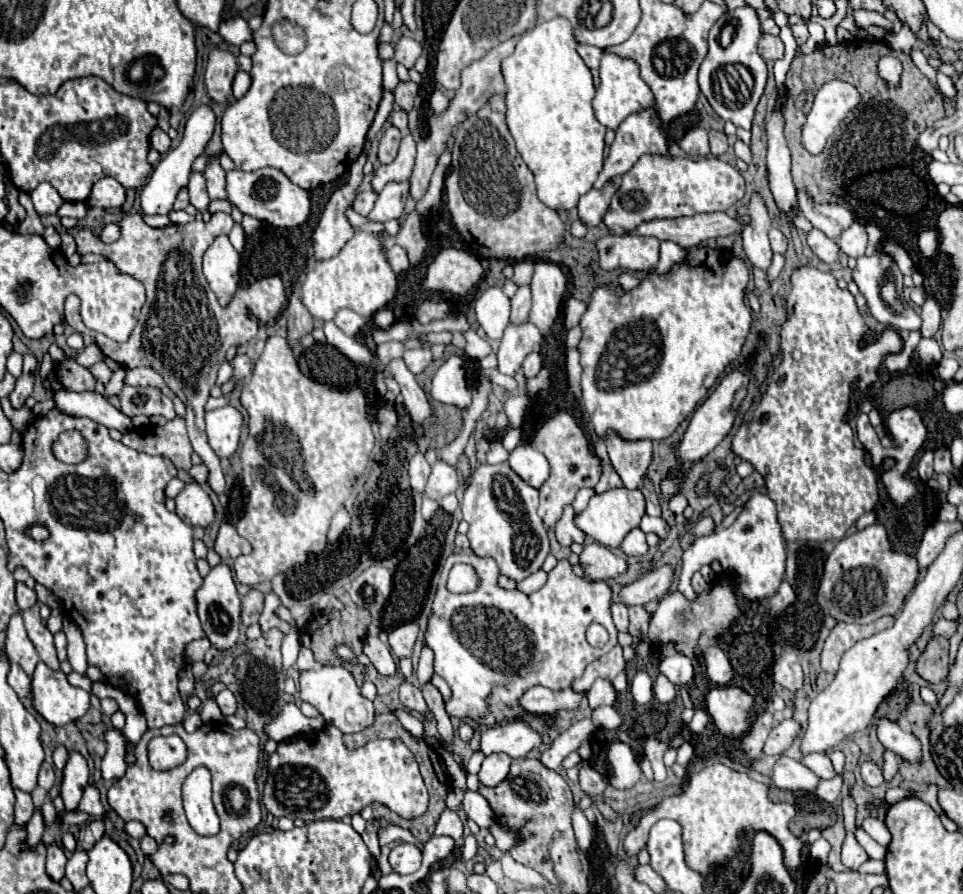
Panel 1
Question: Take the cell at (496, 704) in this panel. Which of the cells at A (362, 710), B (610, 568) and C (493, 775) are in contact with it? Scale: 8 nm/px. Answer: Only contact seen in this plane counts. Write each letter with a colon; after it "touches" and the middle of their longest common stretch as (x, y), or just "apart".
A: apart
B: touches (595, 581)
C: apart

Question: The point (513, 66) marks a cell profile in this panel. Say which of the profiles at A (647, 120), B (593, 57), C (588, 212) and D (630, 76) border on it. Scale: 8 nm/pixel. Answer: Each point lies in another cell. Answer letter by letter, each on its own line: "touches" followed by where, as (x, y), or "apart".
A: touches (600, 169)
B: touches (582, 58)
C: touches (581, 195)
D: touches (594, 112)

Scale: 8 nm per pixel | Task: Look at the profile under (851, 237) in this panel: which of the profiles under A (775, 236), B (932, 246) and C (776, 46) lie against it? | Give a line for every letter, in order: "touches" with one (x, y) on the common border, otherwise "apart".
A: apart
B: apart
C: apart

